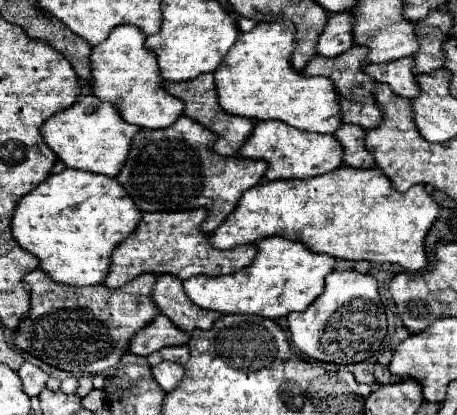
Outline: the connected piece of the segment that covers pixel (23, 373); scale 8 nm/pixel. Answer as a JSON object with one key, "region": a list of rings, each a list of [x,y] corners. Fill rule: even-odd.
{"region":[[[25,361],[17,373],[23,381],[23,390],[30,398],[38,397],[39,393],[45,389],[45,383],[49,379],[49,375],[43,369],[31,365],[29,361]]]}

